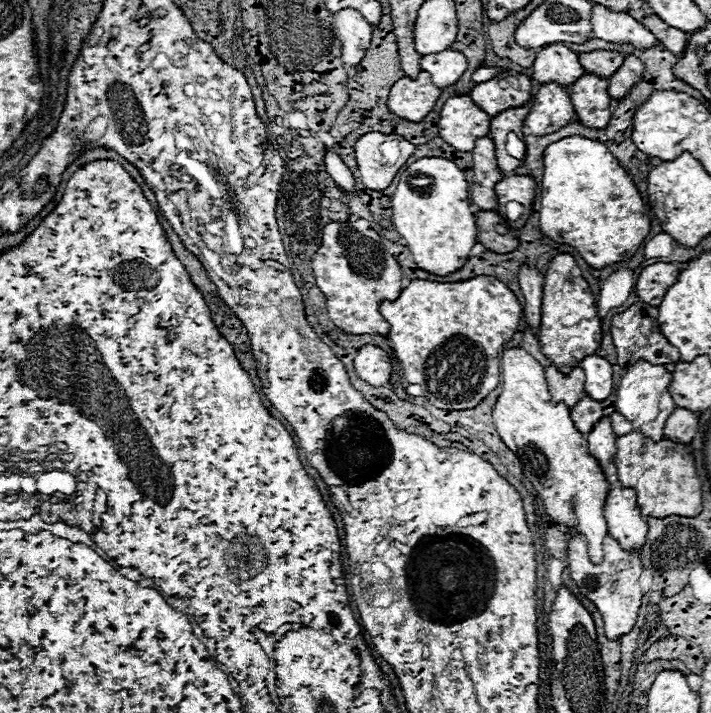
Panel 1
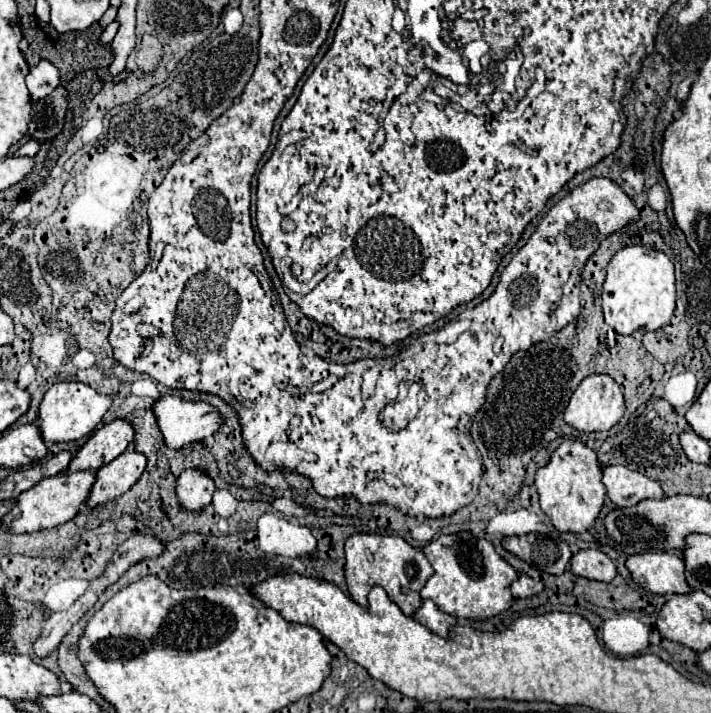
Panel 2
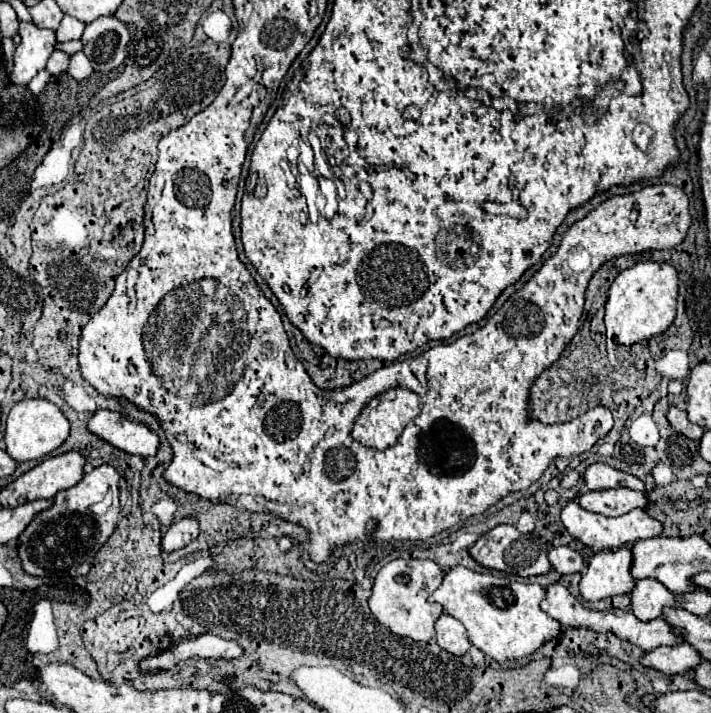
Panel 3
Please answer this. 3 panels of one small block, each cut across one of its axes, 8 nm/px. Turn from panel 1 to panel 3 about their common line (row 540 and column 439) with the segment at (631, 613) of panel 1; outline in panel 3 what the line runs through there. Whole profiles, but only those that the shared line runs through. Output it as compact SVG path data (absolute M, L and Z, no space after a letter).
M392 560L388 562L376 576L372 596L368 600L372 614L376 620L390 628L398 636L408 636L412 640L430 640L436 630L434 622L442 614L440 604L430 604L428 598L430 594L442 584L444 572L432 562L432 560Z

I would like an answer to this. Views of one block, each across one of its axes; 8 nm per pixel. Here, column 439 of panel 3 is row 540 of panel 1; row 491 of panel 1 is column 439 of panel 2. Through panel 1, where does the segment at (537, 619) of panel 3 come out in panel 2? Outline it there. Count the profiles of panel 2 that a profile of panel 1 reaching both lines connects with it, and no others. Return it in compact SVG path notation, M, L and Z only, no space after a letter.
M462 530L430 540L422 552L432 564L434 574L420 590L420 596L424 600L434 600L442 612L452 614L458 620L484 620L512 606L514 596L510 584L516 580L518 572L494 550L490 540L476 538L472 532Z

